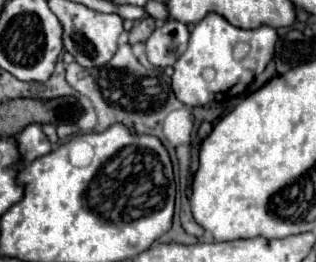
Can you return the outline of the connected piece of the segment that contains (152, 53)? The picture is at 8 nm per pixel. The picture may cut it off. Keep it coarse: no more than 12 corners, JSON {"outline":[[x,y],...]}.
{"outline":[[169,18],[145,42],[149,62],[173,66],[185,52],[187,26]]}

